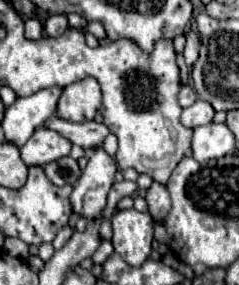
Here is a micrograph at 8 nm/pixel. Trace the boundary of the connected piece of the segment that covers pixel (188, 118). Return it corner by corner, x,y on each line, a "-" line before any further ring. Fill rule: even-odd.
197,100
193,106
189,106
189,108
183,110
181,124
187,126
187,128
197,128
197,126
209,124
213,120
213,114
215,114
215,110
211,108
209,102

